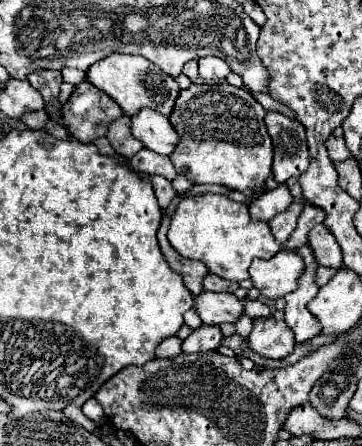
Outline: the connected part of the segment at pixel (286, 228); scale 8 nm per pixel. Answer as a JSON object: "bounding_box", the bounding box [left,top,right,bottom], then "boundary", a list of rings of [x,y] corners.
{"bounding_box":[269,201,303,249],"boundary":[[[293,201],[293,205],[287,211],[283,211],[283,215],[277,215],[277,219],[271,219],[269,227],[271,227],[271,233],[275,235],[275,241],[281,245],[281,249],[285,247],[293,229],[297,227],[297,217],[301,209],[303,209],[303,201]]]}

